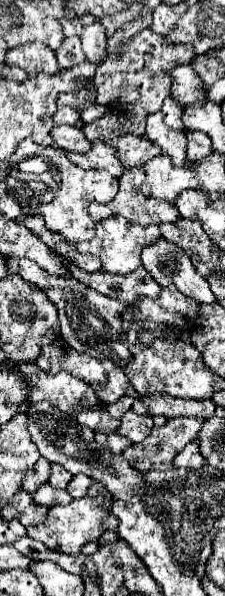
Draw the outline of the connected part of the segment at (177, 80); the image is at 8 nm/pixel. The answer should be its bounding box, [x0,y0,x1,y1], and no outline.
[172,65,208,107]

